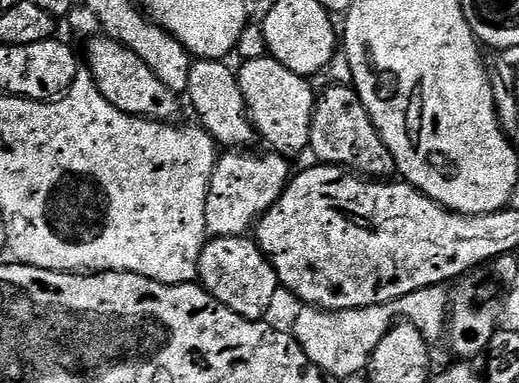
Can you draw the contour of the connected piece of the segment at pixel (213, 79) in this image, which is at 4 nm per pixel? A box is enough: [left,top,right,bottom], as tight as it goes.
[186,58,258,148]

